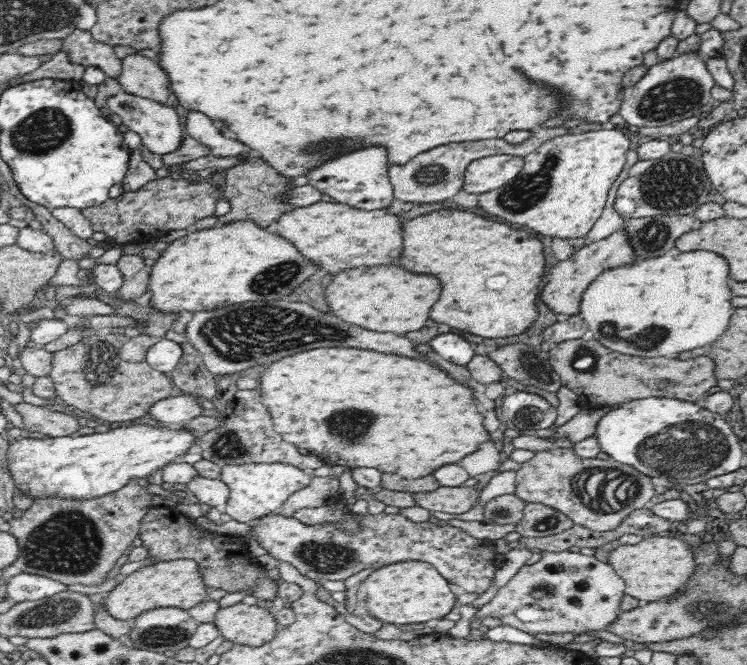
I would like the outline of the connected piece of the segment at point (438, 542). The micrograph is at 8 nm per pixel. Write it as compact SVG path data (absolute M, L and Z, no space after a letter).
M380 513L377 515L370 515L370 514L356 514L358 515L358 519L361 520L361 528L362 531L360 534L354 534L354 536L348 536L345 533L342 533L342 531L338 531L338 529L330 529L330 526L327 525L326 527L312 527L302 524L302 522L296 520L294 517L292 518L284 518L283 516L280 516L279 514L268 514L268 516L264 516L264 518L260 518L257 520L257 522L251 523L254 527L254 536L257 536L259 538L259 541L261 542L261 545L264 546L269 551L270 556L275 557L277 560L285 560L286 562L291 562L299 571L300 574L304 574L304 576L308 576L308 578L311 578L312 580L322 583L326 582L327 580L345 580L348 578L348 576L352 576L352 574L356 574L356 572L360 572L363 568L372 566L373 570L376 570L378 567L394 564L397 562L404 562L404 561L422 561L427 562L428 564L431 564L444 578L447 578L449 581L453 580L456 584L462 586L466 590L466 592L484 592L488 588L490 581L492 578L494 578L496 570L500 568L500 565L502 564L502 557L501 554L494 551L494 548L491 546L491 544L484 540L478 540L477 538L472 538L471 536L468 536L467 534L460 533L458 529L454 529L454 527L450 527L447 524L431 524L430 522L424 522L424 524L414 524L414 522L408 521L404 516L396 514L389 514L384 515L384 513Z

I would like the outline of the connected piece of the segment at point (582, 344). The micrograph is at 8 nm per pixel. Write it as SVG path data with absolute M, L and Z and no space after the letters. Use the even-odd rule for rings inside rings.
M588 336L565 340L554 344L554 348L546 352L552 368L561 378L561 384L578 397L585 396L590 408L622 405L648 397L700 401L708 396L707 391L711 387L716 386L718 379L714 376L714 363L708 357L688 360L668 360L668 358L646 360L636 356L632 358L632 356L616 354L590 338ZM593 356L596 356L596 360Z

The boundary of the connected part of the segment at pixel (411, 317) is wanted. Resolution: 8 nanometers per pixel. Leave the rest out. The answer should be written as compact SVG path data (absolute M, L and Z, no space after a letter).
M396 266L382 268L356 268L336 274L325 289L325 300L329 313L344 322L356 324L374 332L408 334L420 330L432 304L438 300L440 282L426 274L408 274Z

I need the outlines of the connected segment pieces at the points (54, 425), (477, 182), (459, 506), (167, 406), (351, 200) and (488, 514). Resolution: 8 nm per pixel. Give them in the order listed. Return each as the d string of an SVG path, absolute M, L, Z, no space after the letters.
M26 402L14 407L22 415L26 428L47 437L74 435L74 432L78 433L78 430L85 425L78 417L63 409L52 412L42 406Z
M496 154L470 162L464 174L463 189L470 194L484 194L512 181L524 168L521 156Z
M441 486L430 492L411 493L415 505L434 512L446 514L464 514L468 512L478 498L480 492L474 487L448 487Z
M188 394L164 398L150 406L146 415L160 425L183 424L201 415L203 409L194 399L202 398Z
M366 148L358 152L332 158L324 166L318 166L308 176L310 185L328 196L336 199L336 203L346 204L360 210L378 210L387 208L394 200L393 186L389 179L389 164L386 150L382 148Z
M514 494L496 496L483 507L485 524L515 525L522 520L525 503Z

